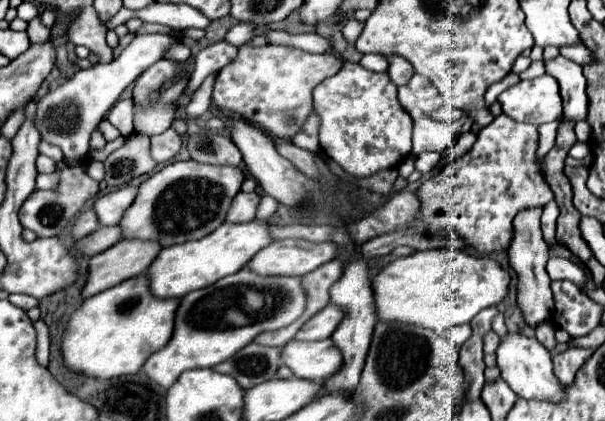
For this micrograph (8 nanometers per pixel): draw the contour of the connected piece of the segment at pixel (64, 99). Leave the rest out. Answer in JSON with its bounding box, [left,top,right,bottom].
[35,33,181,159]

